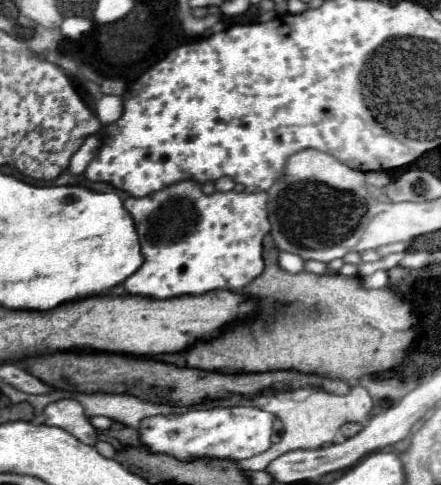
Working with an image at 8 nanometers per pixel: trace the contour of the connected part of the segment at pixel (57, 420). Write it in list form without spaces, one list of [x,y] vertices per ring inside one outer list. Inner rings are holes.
[[[58,400],[46,406],[44,410],[46,414],[46,424],[64,428],[66,432],[72,432],[72,436],[76,436],[80,442],[86,444],[96,444],[98,442],[98,432],[96,428],[90,424],[90,420],[84,416],[84,410],[80,408],[78,400]]]

